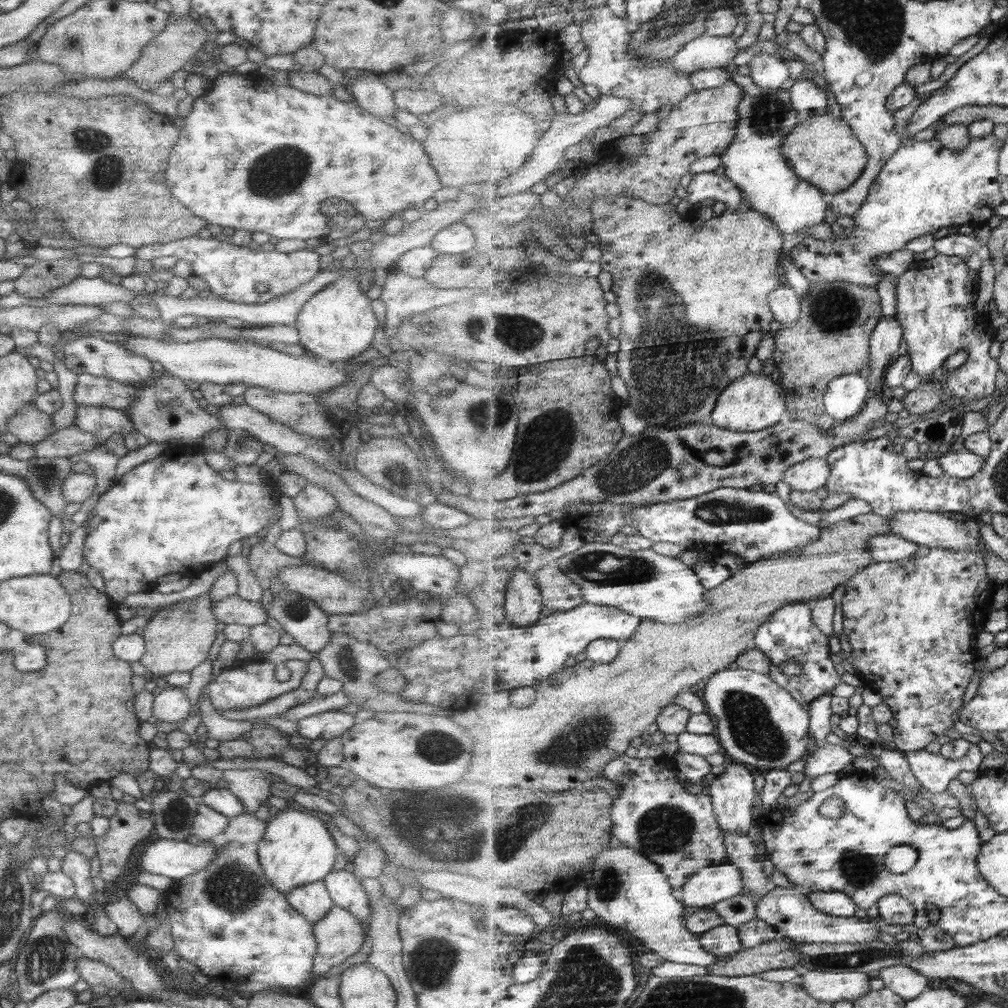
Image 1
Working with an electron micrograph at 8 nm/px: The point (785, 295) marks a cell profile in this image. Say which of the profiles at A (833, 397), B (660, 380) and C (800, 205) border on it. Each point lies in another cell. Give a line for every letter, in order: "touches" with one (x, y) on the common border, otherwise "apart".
A: apart
B: touches (769, 302)
C: apart

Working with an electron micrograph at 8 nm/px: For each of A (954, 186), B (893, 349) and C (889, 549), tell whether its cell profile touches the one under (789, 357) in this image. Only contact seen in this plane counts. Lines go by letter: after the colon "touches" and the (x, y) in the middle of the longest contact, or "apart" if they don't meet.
A: touches (845, 281)
B: touches (870, 340)
C: apart

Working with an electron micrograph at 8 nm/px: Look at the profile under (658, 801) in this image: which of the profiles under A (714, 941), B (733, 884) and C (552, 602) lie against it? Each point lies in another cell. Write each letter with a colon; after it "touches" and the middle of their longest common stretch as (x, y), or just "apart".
A: apart
B: touches (702, 869)
C: apart

